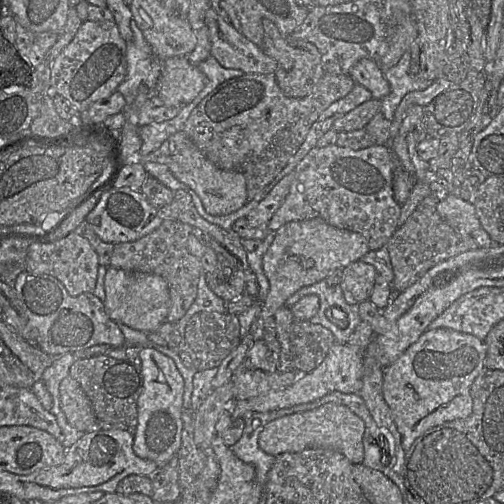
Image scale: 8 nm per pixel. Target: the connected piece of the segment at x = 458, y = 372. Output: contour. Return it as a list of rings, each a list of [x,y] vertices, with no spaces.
[[[448,328],[430,329],[423,332],[394,363],[384,368],[383,397],[401,435],[404,451],[409,450],[414,441],[429,429],[467,418],[472,413],[473,400],[470,388],[475,378],[485,368],[486,354],[485,342],[471,334]]]

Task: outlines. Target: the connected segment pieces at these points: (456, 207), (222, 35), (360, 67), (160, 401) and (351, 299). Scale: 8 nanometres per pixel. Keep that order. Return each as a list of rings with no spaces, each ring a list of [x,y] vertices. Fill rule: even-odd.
[[[449,193],[446,198],[438,201],[437,211],[462,237],[469,237],[481,227],[474,204],[461,199],[455,193]]]
[[[211,7],[205,13],[205,23],[209,31],[211,56],[222,67],[242,70],[244,73],[275,72],[277,62],[239,33],[230,21],[223,19]]]
[[[360,59],[352,66],[349,75],[355,83],[368,89],[372,98],[381,100],[390,92],[390,85],[384,76],[384,72],[379,68],[377,62],[372,59]]]
[[[153,347],[140,349],[143,386],[138,398],[138,424],[133,450],[137,456],[165,465],[181,446],[184,379],[175,362]]]
[[[360,260],[343,268],[340,282],[345,301],[348,304],[359,304],[369,300],[378,272],[370,264]]]

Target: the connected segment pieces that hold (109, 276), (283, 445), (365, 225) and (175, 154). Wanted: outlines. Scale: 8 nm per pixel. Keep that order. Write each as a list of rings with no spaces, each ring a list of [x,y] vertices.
[[[107,267],[104,278],[107,315],[115,322],[144,332],[156,332],[166,321],[171,307],[171,298],[166,281],[155,274],[130,272],[123,269]]]
[[[327,403],[311,411],[286,415],[269,422],[259,434],[258,443],[264,452],[275,457],[308,448],[327,448],[342,453],[352,464],[361,464],[364,459],[364,430],[364,421],[348,407]]]
[[[331,144],[312,148],[294,169],[294,179],[267,229],[275,232],[291,221],[322,218],[340,229],[361,234],[370,250],[385,246],[398,227],[401,206],[393,196],[395,156],[388,145],[353,150]]]
[[[182,130],[171,135],[159,149],[141,158],[141,160],[166,165],[175,178],[196,192],[205,210],[211,215],[223,216],[233,213],[247,202],[245,176],[238,171],[223,170],[216,167]]]

